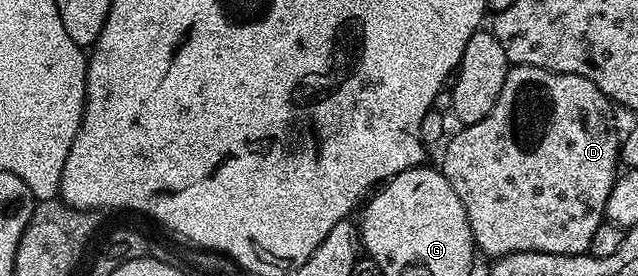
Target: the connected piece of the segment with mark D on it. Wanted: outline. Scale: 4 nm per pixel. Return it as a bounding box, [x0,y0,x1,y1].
[440,65,620,260]

